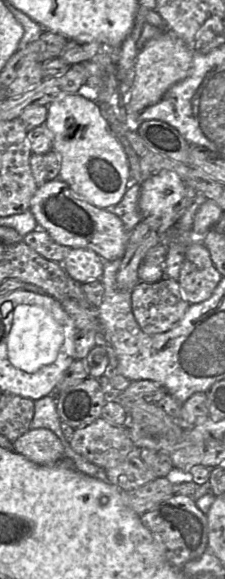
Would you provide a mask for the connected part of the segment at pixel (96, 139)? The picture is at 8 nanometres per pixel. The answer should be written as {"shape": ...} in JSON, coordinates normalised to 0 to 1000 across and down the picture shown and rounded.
{"shape":[[[298,162],[204,185],[204,216],[240,233],[236,257],[276,278],[267,309],[418,356],[467,361],[520,354],[569,326],[578,290],[560,264],[493,230],[440,180],[378,166]]]}

